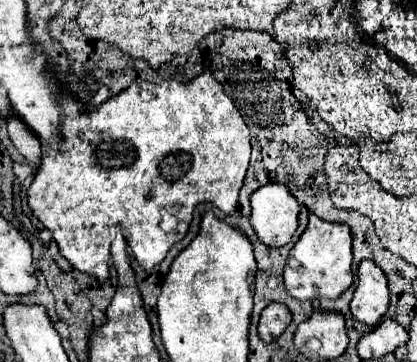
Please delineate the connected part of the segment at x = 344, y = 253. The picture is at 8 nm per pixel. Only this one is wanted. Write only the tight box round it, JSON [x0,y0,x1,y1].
[284,214,352,300]

